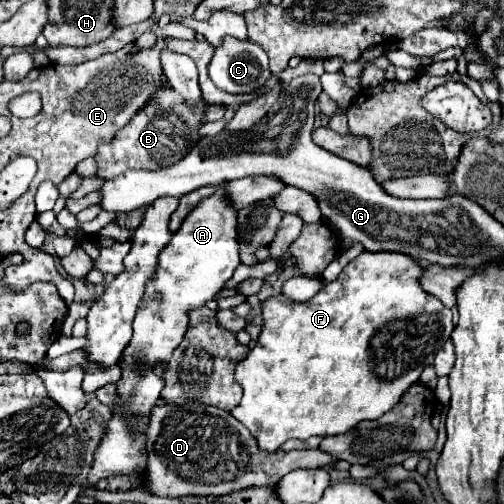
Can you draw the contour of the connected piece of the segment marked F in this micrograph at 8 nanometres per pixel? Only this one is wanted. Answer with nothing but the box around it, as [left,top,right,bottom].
[232,252,454,452]

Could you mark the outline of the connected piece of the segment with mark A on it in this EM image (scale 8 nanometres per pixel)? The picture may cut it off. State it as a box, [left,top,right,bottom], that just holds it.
[88,190,240,485]

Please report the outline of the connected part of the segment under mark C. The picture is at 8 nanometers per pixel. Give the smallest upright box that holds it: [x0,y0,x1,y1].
[208,36,270,94]

